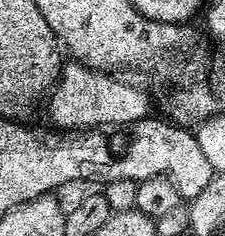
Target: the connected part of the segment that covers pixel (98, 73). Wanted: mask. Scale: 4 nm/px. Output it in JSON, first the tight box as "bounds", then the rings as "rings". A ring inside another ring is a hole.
{"bounds":[47,62,151,130],"rings":[[[69,62],[62,67],[58,77],[57,83],[53,85],[51,91],[48,93],[47,101],[49,100],[49,116],[54,120],[56,127],[61,130],[93,130],[98,126],[105,126],[101,124],[111,124],[109,126],[132,126],[139,120],[145,119],[146,116],[150,115],[151,108],[149,108],[149,100],[136,88],[133,84],[128,84],[125,80],[116,80],[116,75],[110,74],[105,70],[98,70],[96,68],[88,68],[86,64],[78,64],[76,62]]]}

